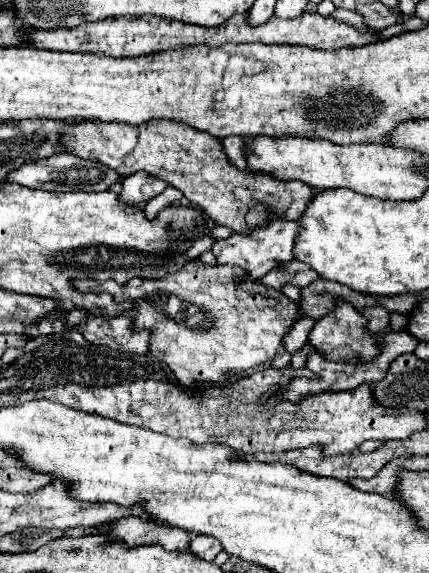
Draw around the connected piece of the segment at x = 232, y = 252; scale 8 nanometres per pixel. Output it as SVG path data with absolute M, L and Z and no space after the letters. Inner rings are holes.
M272 220L272 224L268 224L268 228L256 230L256 232L252 232L252 236L232 234L226 240L216 240L216 244L212 246L212 252L218 260L218 264L238 266L242 270L240 278L260 280L264 274L268 274L274 268L276 260L288 262L294 258L293 248L298 232L300 232L300 220Z

